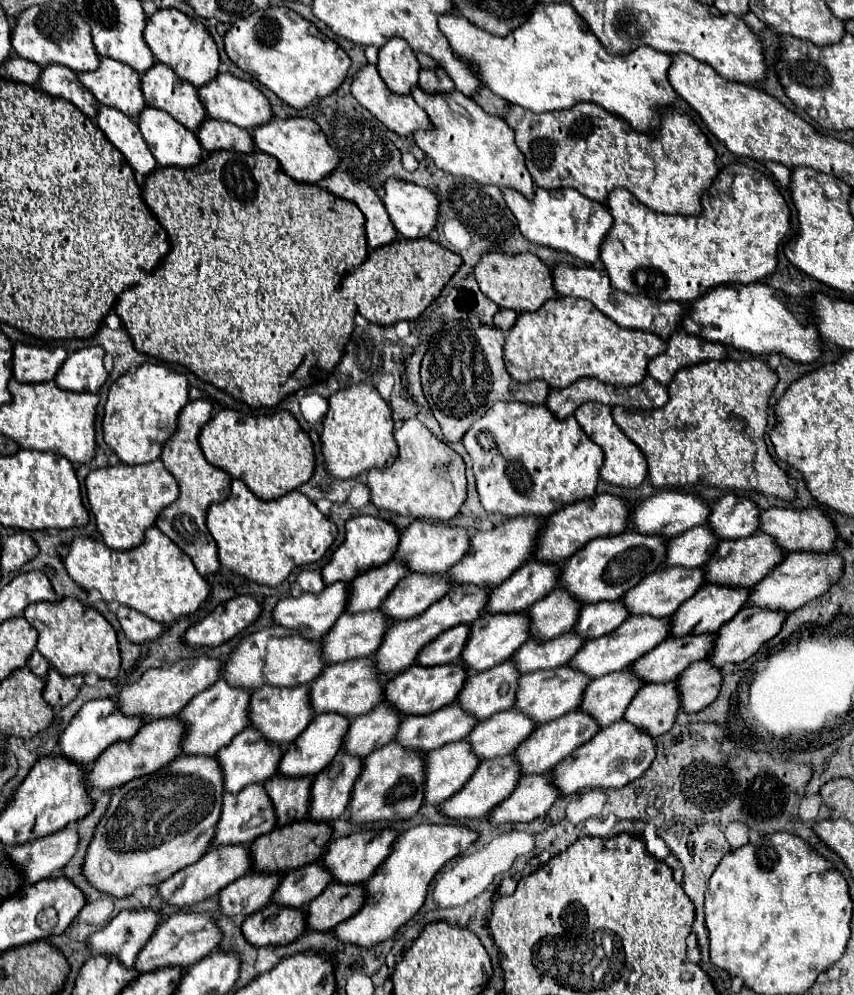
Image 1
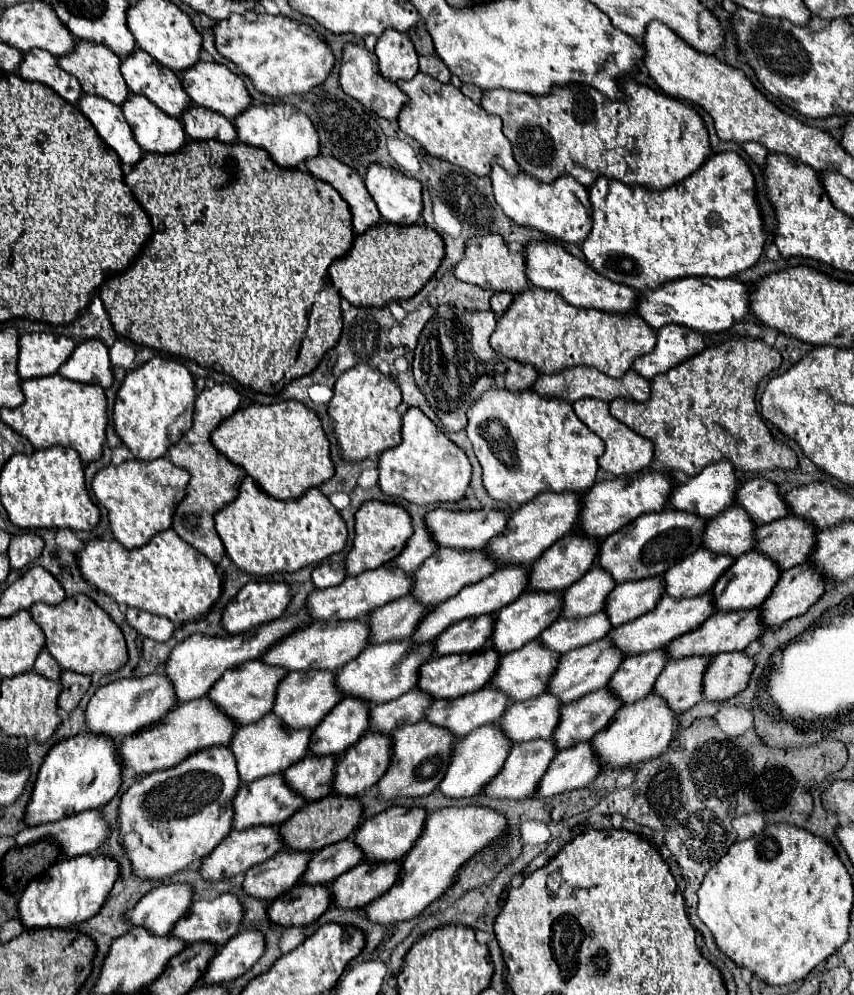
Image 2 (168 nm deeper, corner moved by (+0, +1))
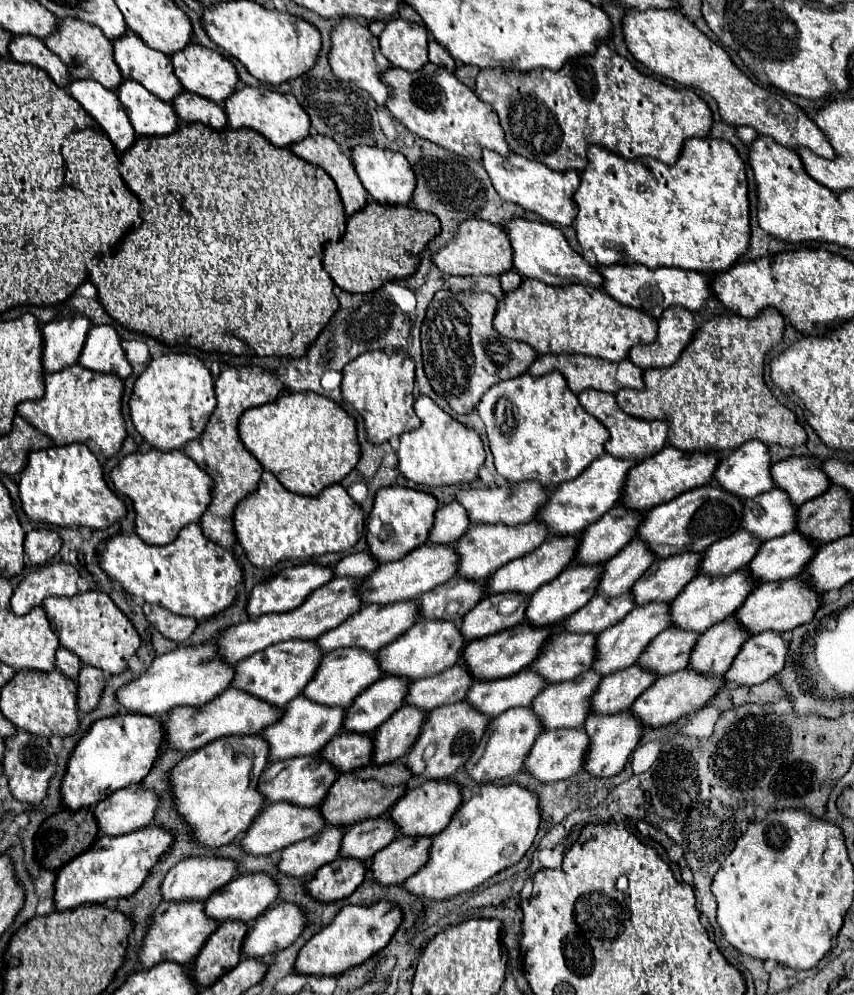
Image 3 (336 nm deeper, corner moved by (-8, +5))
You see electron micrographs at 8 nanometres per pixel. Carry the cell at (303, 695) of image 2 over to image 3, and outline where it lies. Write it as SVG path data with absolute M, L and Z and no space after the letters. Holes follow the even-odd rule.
M350 646L344 650L332 650L322 658L322 664L316 670L316 676L308 682L302 694L312 702L318 702L324 706L348 708L362 690L378 682L382 676L384 674L380 674L380 666L376 666L376 654L368 654L366 650L356 650L356 646Z

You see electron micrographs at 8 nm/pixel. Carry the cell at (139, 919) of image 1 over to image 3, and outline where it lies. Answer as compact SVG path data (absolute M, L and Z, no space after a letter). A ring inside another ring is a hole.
M188 856L178 862L162 884L166 900L206 900L238 874L238 862L220 856Z

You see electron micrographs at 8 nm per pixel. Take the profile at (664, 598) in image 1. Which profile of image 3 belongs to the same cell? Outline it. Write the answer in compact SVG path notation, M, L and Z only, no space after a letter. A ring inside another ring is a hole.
M740 530L706 550L706 556L700 564L702 574L730 574L738 568L748 566L748 562L756 556L762 542L754 538L754 534Z

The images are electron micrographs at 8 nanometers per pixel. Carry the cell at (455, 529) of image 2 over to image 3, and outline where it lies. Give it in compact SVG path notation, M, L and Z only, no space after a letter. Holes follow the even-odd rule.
M514 482L512 486L494 486L494 488L468 488L468 490L460 490L456 494L456 500L468 510L468 516L472 522L484 522L484 524L522 524L522 522L530 522L536 518L540 506L544 506L544 502L548 502L548 492L544 490L544 486L540 486L540 482Z

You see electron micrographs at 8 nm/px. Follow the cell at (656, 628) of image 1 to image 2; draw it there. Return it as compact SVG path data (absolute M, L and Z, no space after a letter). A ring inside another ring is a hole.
M710 592L702 594L702 596L696 596L696 598L682 598L682 600L662 596L654 610L642 614L640 618L632 620L632 622L626 622L622 626L612 628L606 638L616 644L616 648L622 652L624 658L628 658L632 654L644 654L648 650L664 648L668 642L682 636L684 632L690 632L690 630L698 628L710 614L714 614L712 600L708 600L708 598L710 598Z

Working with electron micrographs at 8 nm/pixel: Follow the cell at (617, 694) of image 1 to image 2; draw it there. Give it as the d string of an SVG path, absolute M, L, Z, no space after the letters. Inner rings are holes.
M652 650L646 654L624 658L620 668L610 678L608 690L620 700L620 704L632 704L652 692L652 686L664 664L664 650Z

